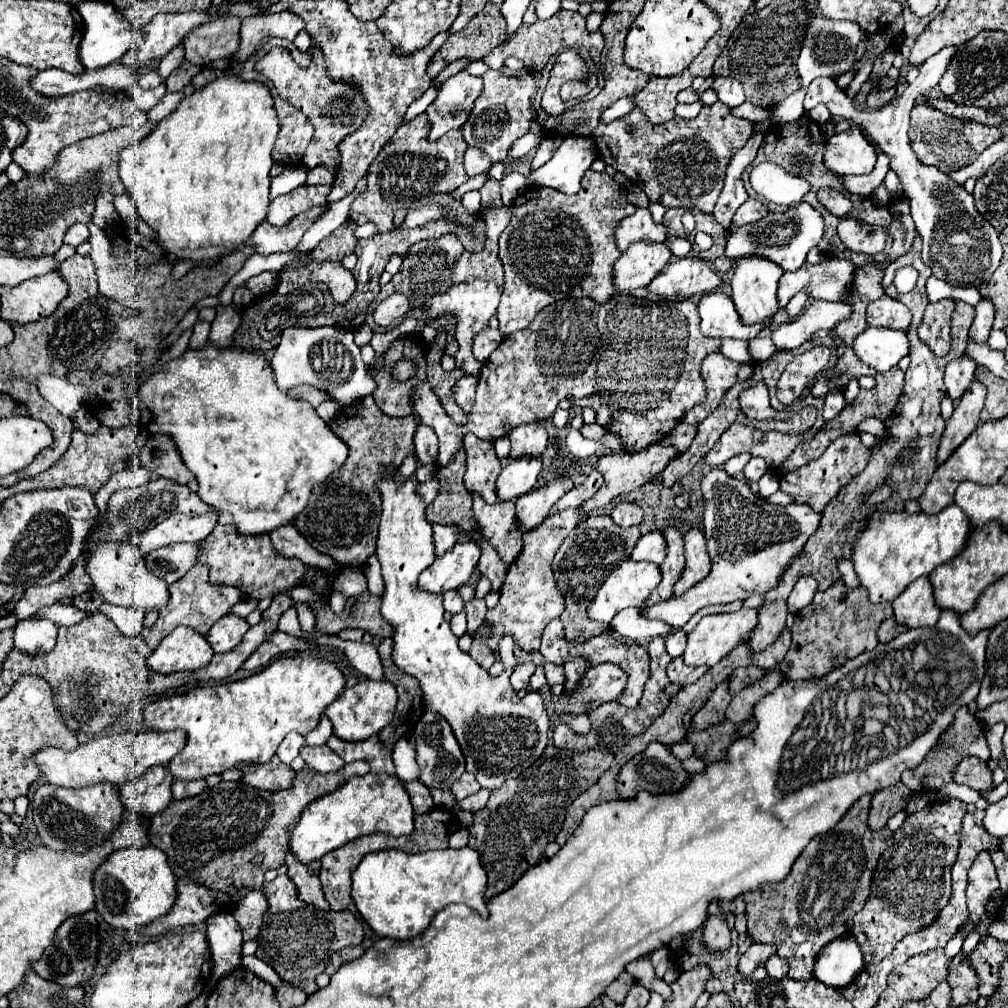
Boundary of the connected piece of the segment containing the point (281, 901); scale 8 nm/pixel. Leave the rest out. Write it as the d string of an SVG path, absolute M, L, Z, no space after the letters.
M277 875L271 883L265 883L263 893L267 893L269 911L263 915L263 925L257 935L259 949L255 955L269 963L283 981L311 995L317 991L315 977L323 973L331 955L343 947L359 945L363 941L363 925L357 921L357 929L311 929L319 917L317 913L307 911L307 905L299 899L297 887L289 875Z

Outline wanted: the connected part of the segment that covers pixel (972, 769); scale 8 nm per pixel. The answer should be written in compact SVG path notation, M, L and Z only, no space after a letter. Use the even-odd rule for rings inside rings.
M965 757L959 767L953 773L955 783L963 783L969 785L971 789L979 791L979 793L989 793L993 791L993 773L987 767L985 761L981 761L979 757Z

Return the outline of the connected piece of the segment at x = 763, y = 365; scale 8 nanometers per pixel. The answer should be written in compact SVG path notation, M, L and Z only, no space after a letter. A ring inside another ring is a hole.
M789 351L775 353L771 359L757 363L757 365L755 365L755 375L751 377L751 379L755 379L755 381L763 379L763 381L767 383L769 393L771 393L771 405L773 405L775 411L785 411L785 409L787 409L781 401L777 401L775 389L777 389L777 381L779 381L779 377L781 377L781 373L785 371L789 359L791 359L791 357L789 357Z

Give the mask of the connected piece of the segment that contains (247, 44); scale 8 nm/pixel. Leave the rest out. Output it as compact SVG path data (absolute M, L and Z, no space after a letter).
M291 11L281 13L259 13L245 17L241 21L241 39L239 49L231 55L231 61L247 61L251 53L257 49L263 37L281 37L293 41L295 35L305 27L305 23Z

